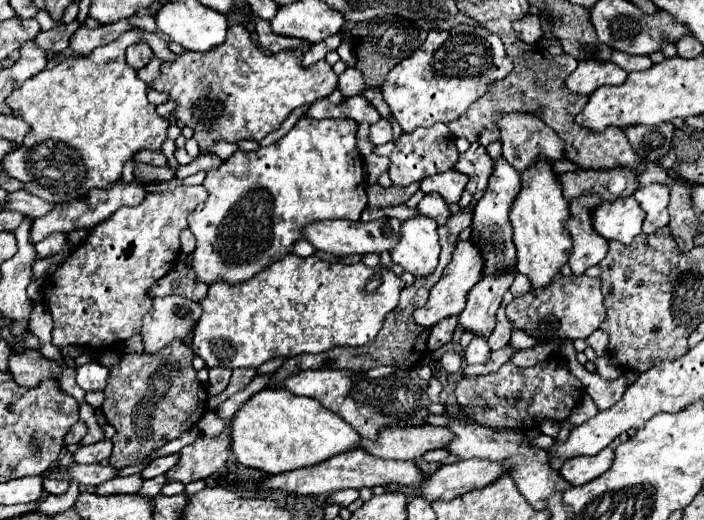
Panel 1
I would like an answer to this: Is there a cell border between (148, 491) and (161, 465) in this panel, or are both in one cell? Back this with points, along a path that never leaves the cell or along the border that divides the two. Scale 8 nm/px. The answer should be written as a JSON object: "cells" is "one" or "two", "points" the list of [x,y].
{"cells":"two","points":[[145,479],[152,479],[156,476],[159,476],[160,474],[166,474]]}

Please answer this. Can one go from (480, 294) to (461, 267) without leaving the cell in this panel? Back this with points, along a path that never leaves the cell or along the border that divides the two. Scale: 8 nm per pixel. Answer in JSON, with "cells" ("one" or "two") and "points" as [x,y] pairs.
{"cells":"two","points":[[458,317],[466,307],[467,297],[470,293],[470,290],[478,282],[480,282],[480,280],[482,280],[483,275]]}

